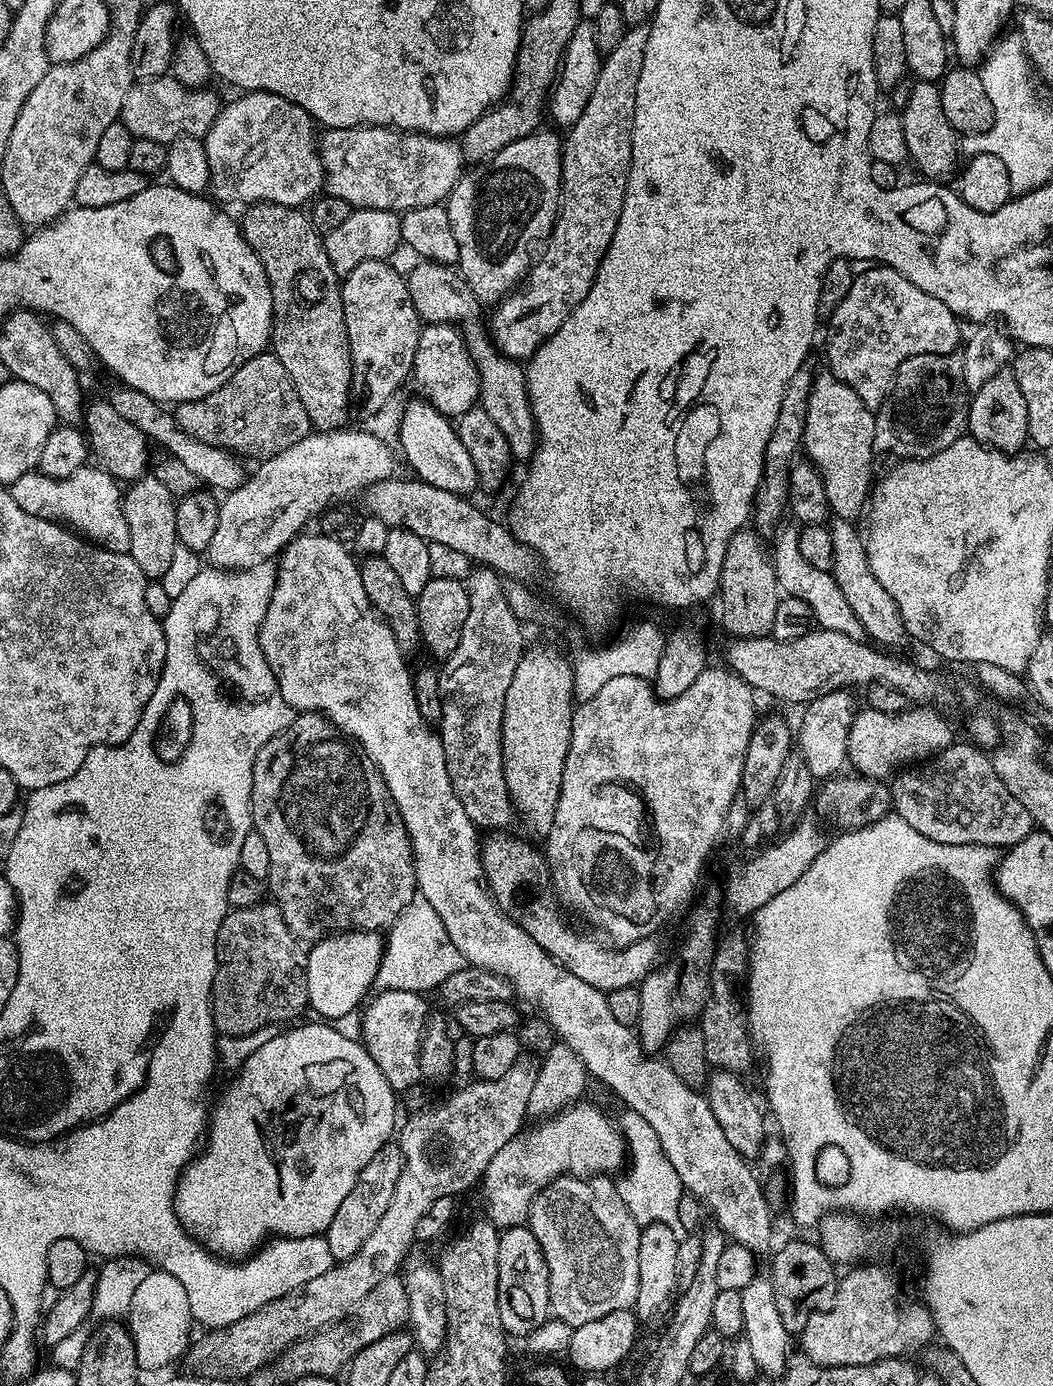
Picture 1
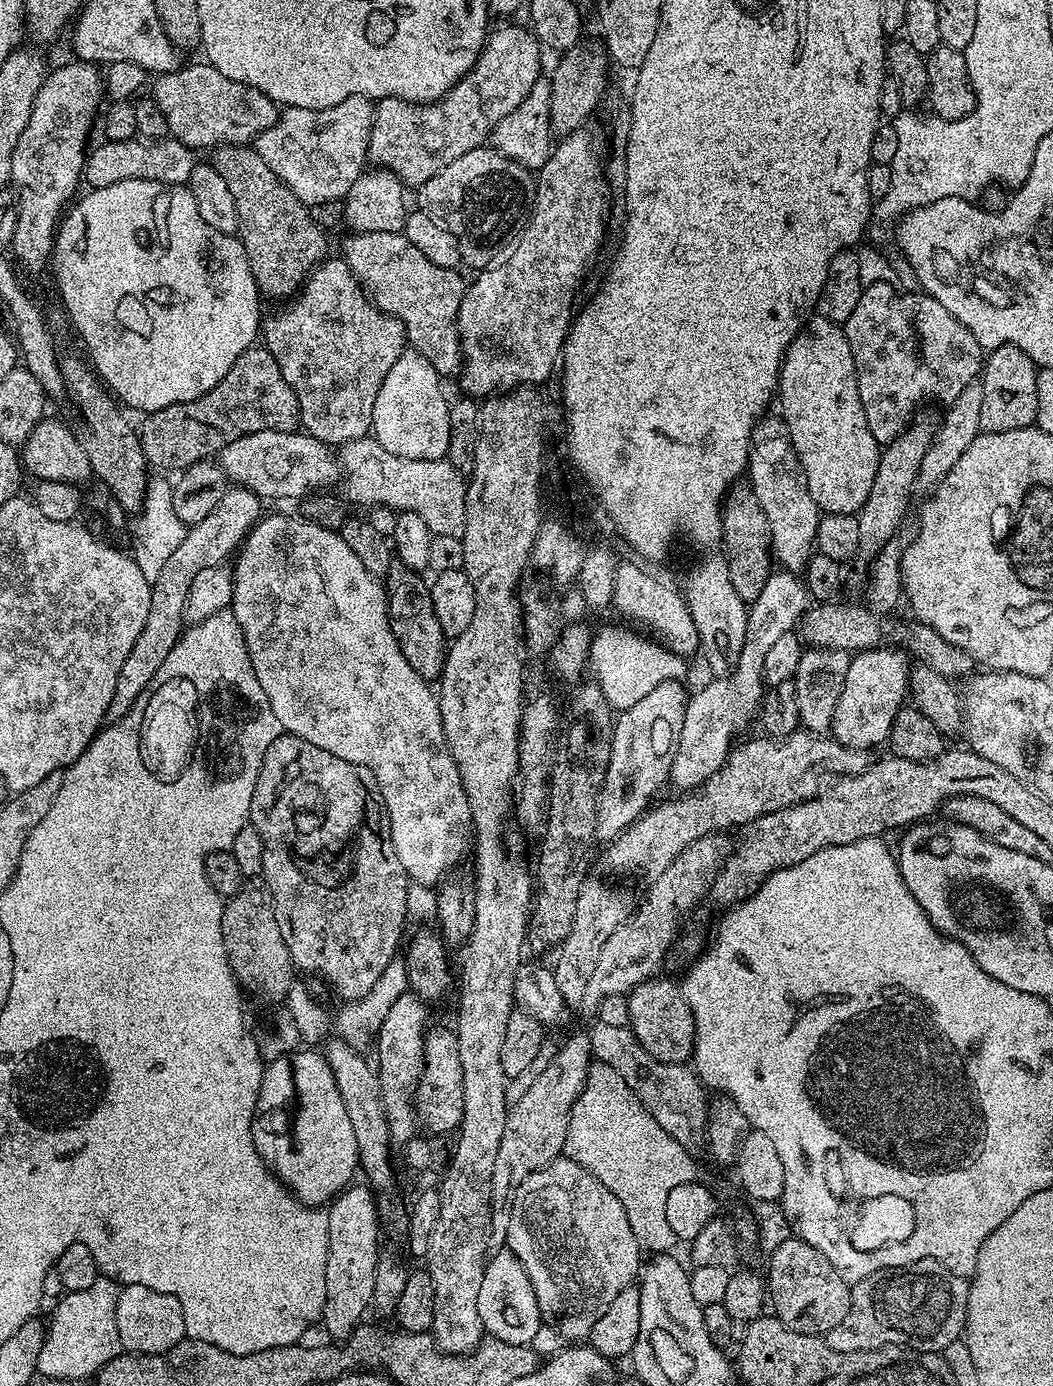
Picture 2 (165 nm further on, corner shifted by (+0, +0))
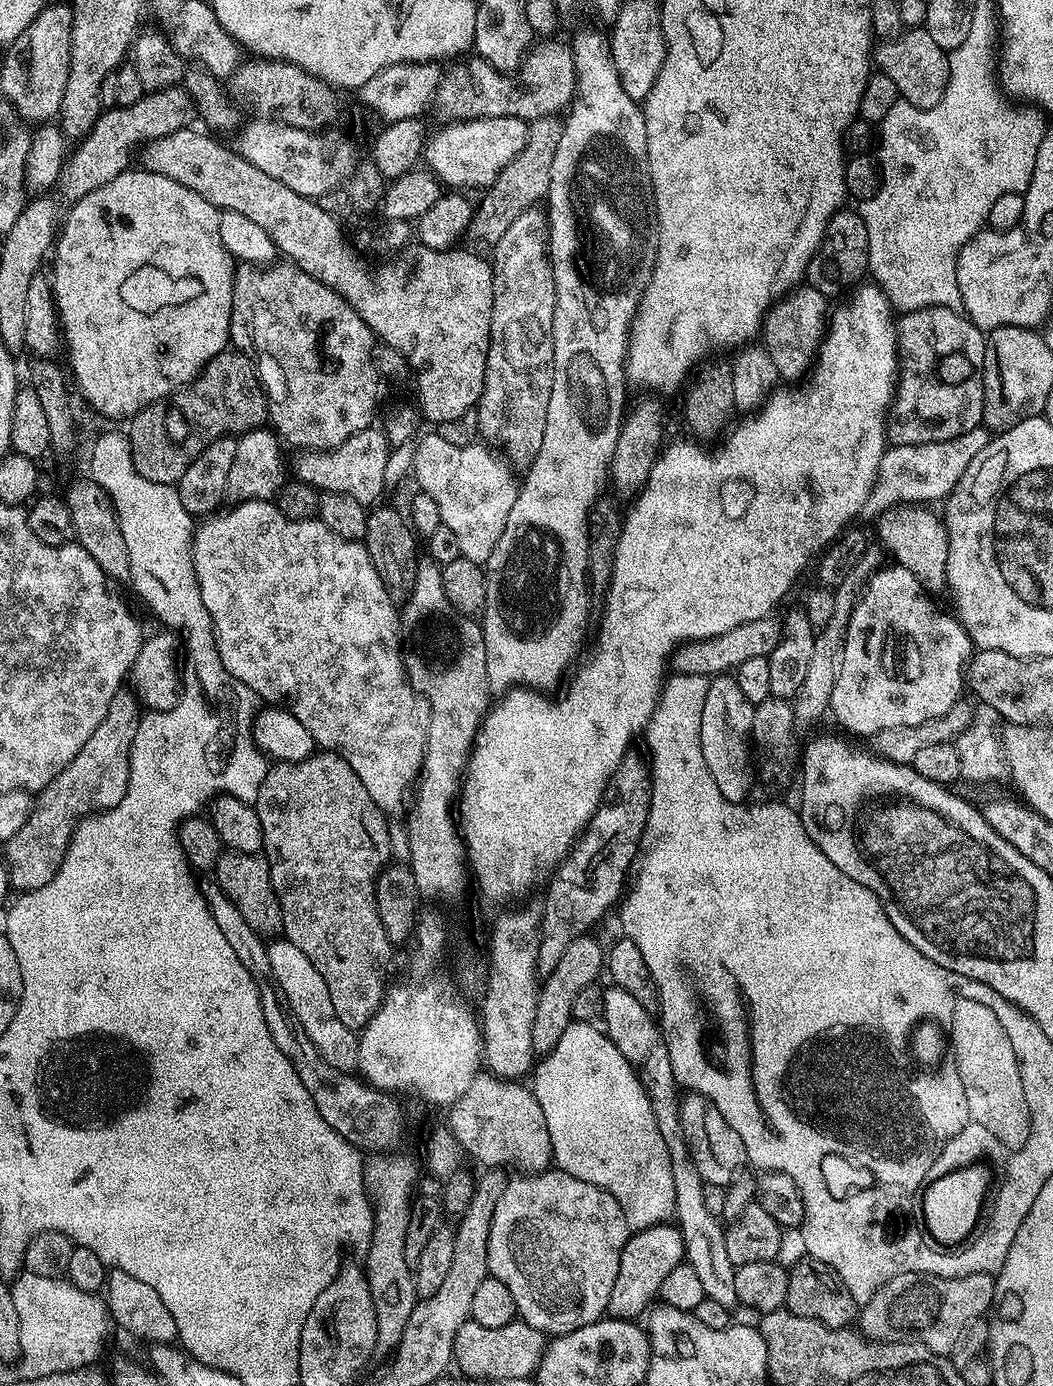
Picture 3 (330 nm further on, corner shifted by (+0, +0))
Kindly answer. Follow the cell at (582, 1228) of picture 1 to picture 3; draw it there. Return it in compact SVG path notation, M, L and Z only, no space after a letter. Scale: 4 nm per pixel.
M545 1170L531 1174L520 1174L520 1177L509 1179L506 1190L502 1190L502 1198L494 1206L494 1218L490 1222L490 1238L488 1239L488 1271L506 1290L510 1290L510 1298L514 1298L516 1315L521 1321L534 1330L555 1338L565 1336L567 1332L578 1330L582 1326L590 1326L595 1320L601 1319L607 1313L610 1302L610 1290L614 1290L614 1278L618 1278L618 1262L622 1258L622 1250L626 1246L630 1229L623 1216L622 1208L614 1197L606 1190L600 1189L590 1182L582 1182L579 1178L559 1170Z

